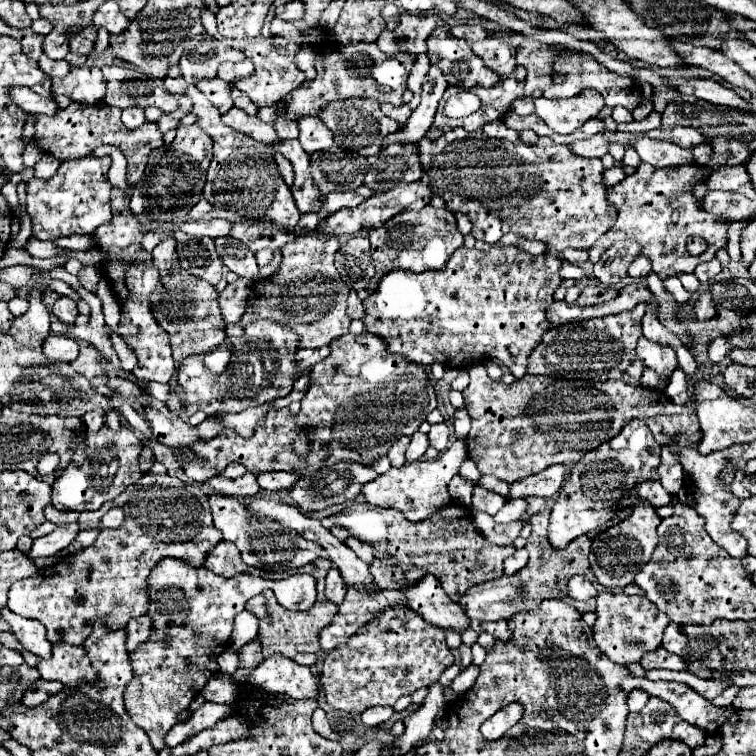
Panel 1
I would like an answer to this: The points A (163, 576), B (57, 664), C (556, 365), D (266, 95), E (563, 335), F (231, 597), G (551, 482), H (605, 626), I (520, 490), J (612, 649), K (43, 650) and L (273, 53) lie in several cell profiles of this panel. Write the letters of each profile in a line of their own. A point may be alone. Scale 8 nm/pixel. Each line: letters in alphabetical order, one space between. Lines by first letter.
A F
B
C E
D L
G I
H J
K

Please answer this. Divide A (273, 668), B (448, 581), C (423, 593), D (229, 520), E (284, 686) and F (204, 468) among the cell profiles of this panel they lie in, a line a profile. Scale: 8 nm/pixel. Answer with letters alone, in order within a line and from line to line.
A E
B
C
D
F

